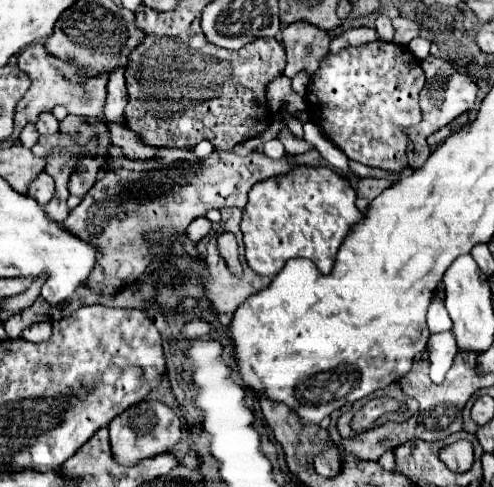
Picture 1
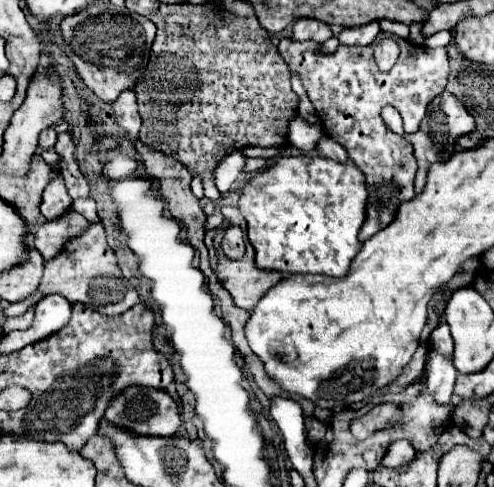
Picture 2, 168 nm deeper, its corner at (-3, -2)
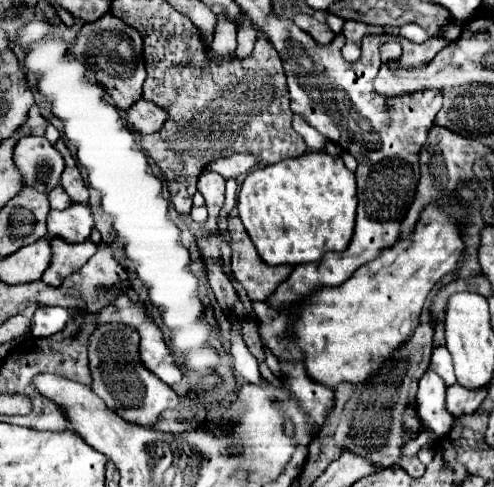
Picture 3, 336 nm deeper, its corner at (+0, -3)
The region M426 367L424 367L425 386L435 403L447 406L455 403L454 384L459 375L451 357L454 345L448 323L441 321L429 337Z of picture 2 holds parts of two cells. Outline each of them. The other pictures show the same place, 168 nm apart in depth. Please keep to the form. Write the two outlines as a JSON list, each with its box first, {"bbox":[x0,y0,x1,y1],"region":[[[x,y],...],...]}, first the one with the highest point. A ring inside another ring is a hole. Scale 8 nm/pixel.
[{"bbox":[429,321,454,358],"region":[[[441,321],[431,333],[429,337],[429,348],[444,355],[444,358],[451,358],[454,352],[454,345],[451,333],[449,331],[448,323]]]},{"bbox":[425,348,459,406],"region":[[[429,348],[425,366],[425,386],[435,403],[441,406],[455,403],[453,389],[459,373],[451,358],[444,358],[441,353]]]}]

